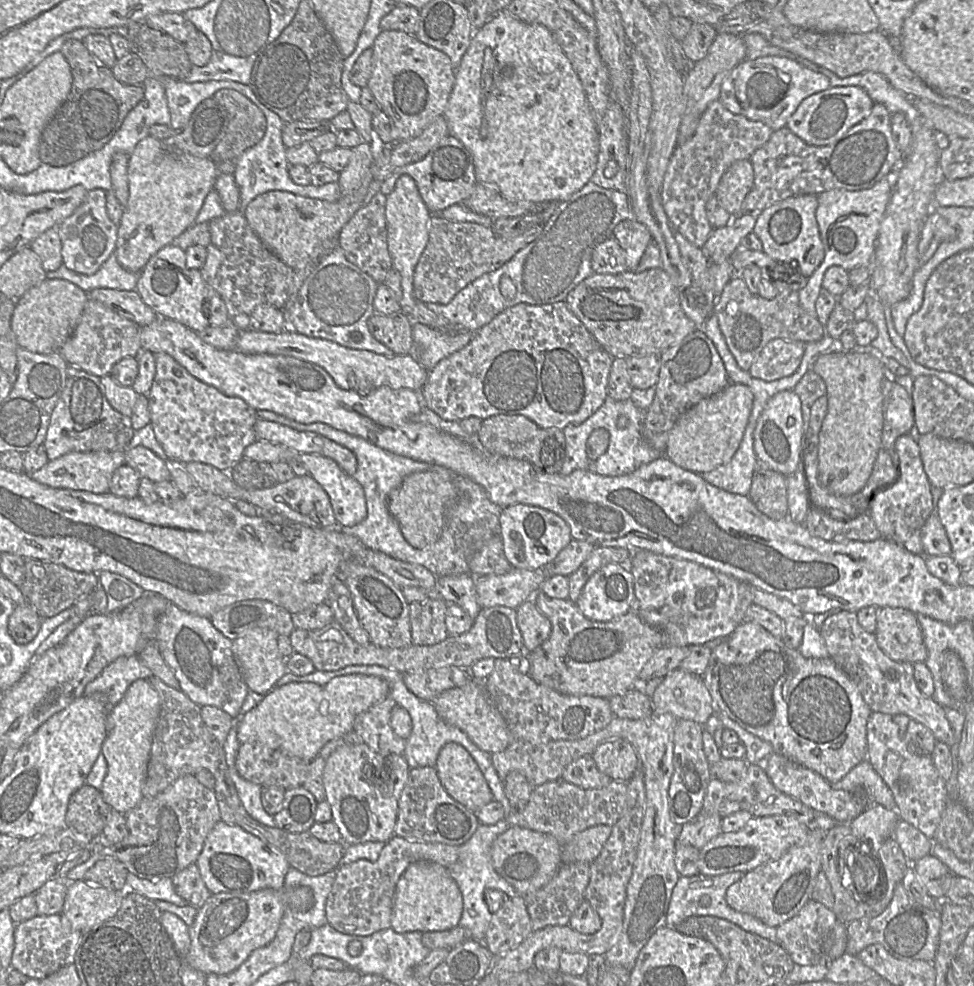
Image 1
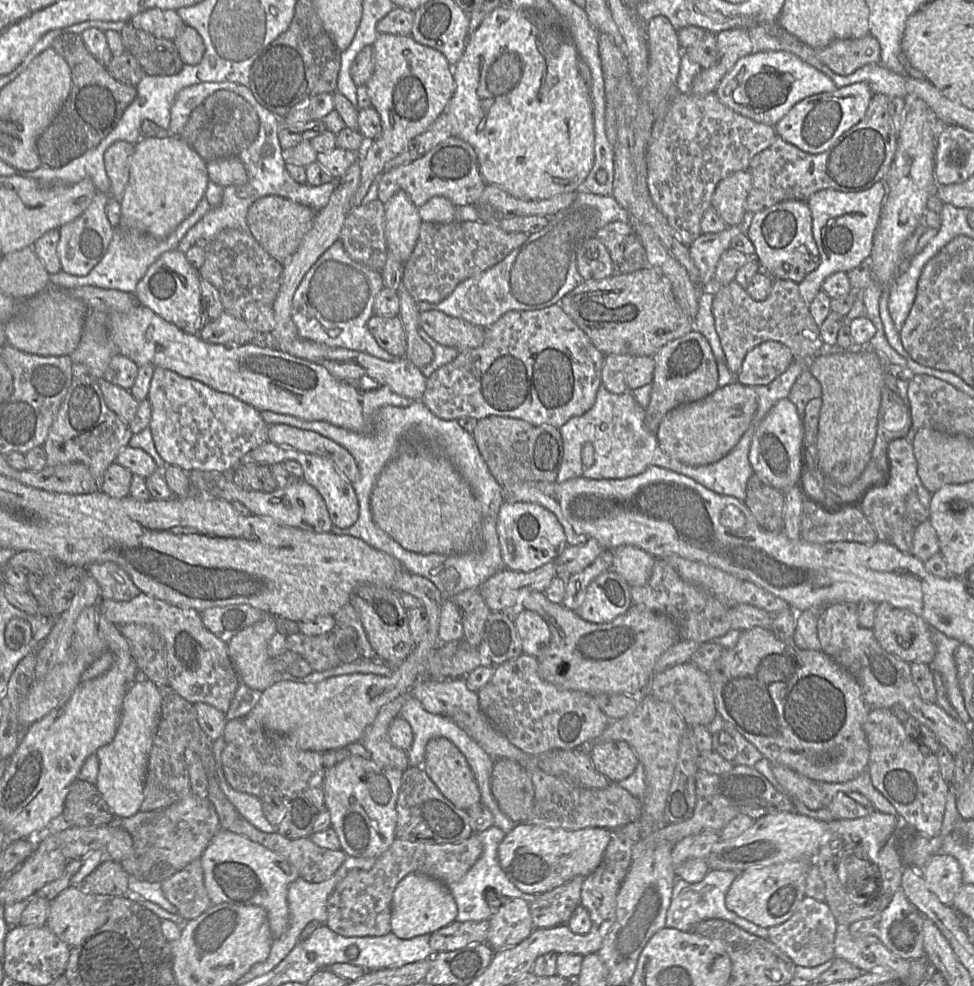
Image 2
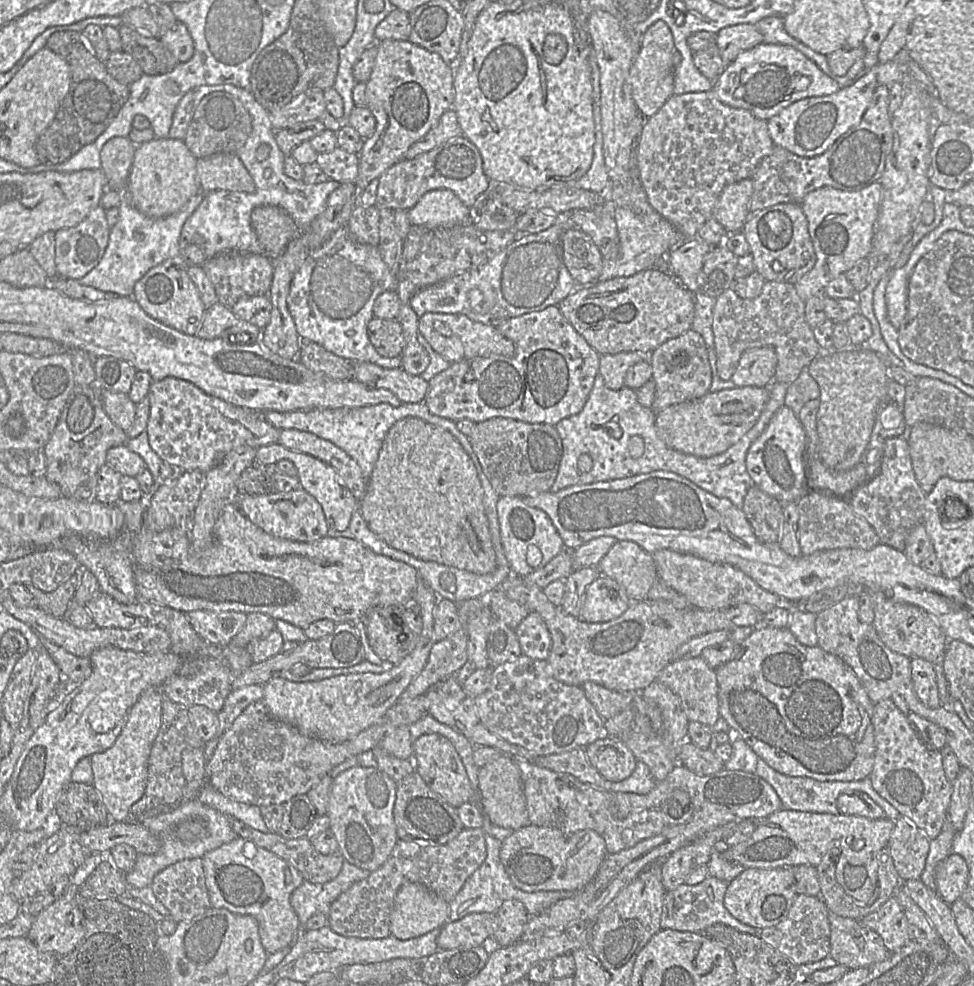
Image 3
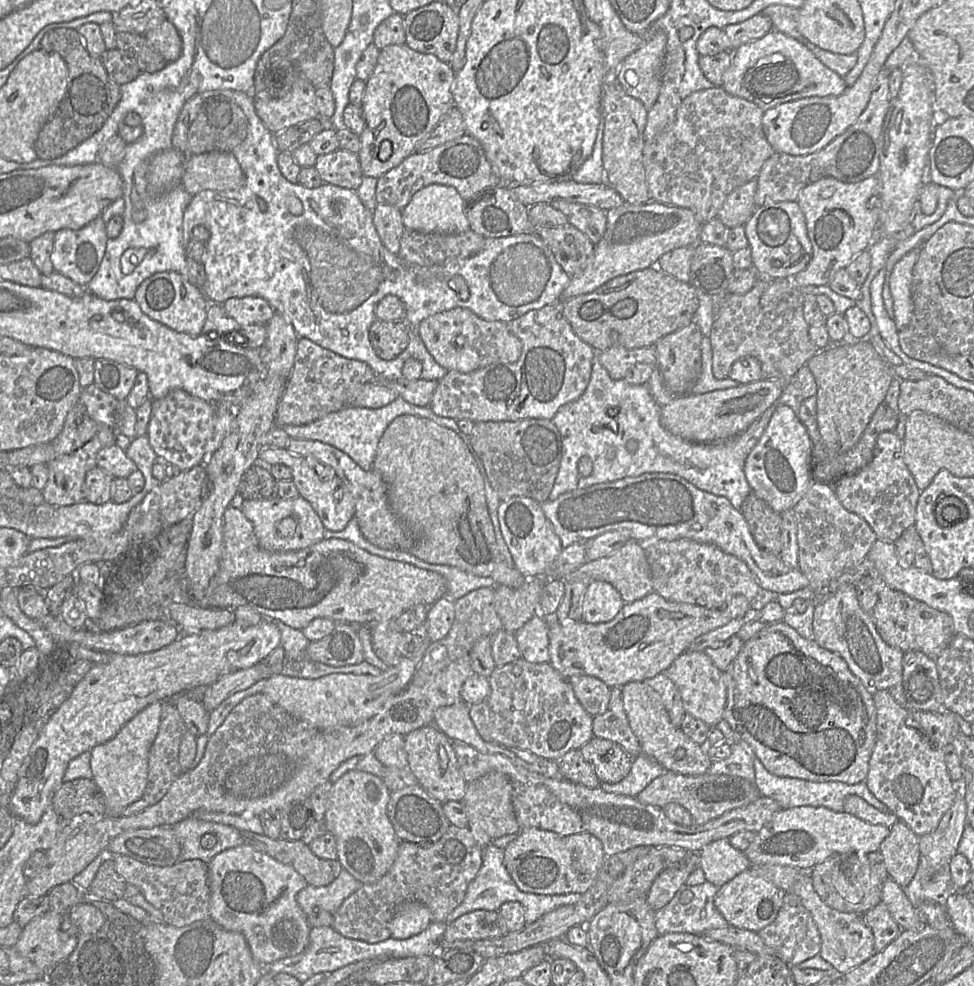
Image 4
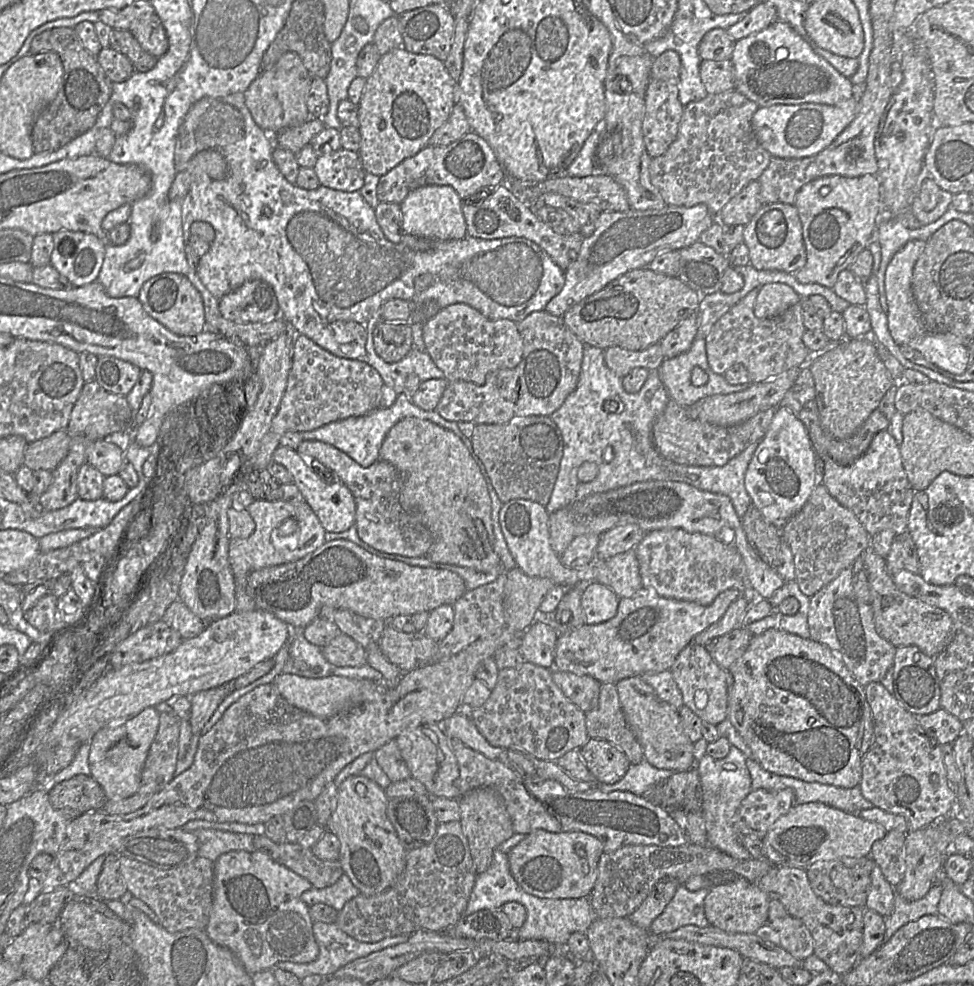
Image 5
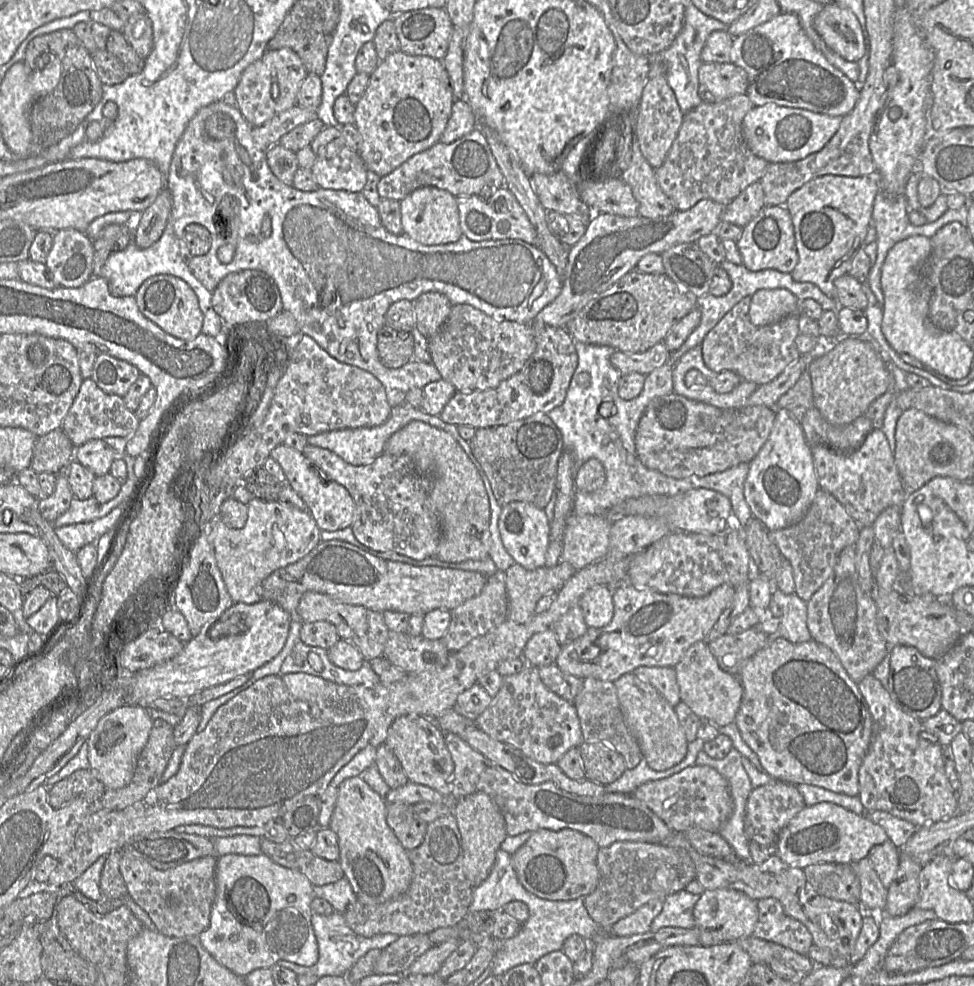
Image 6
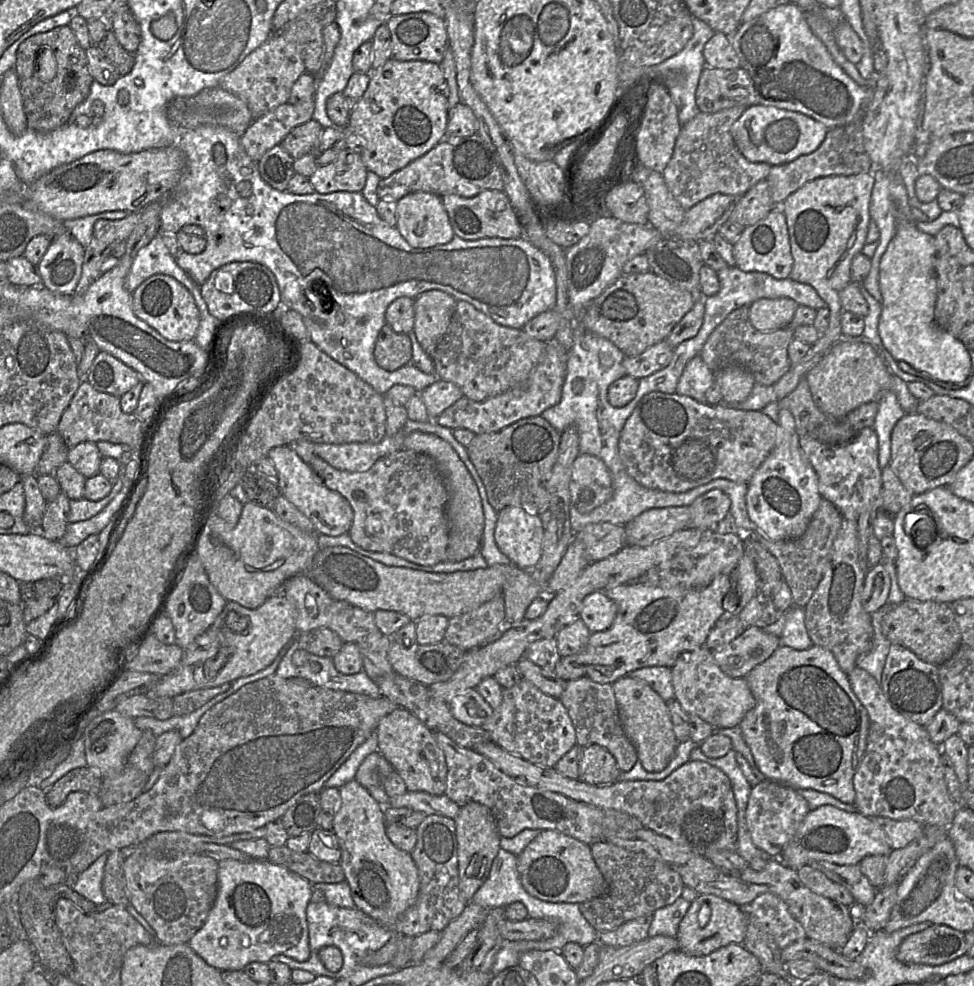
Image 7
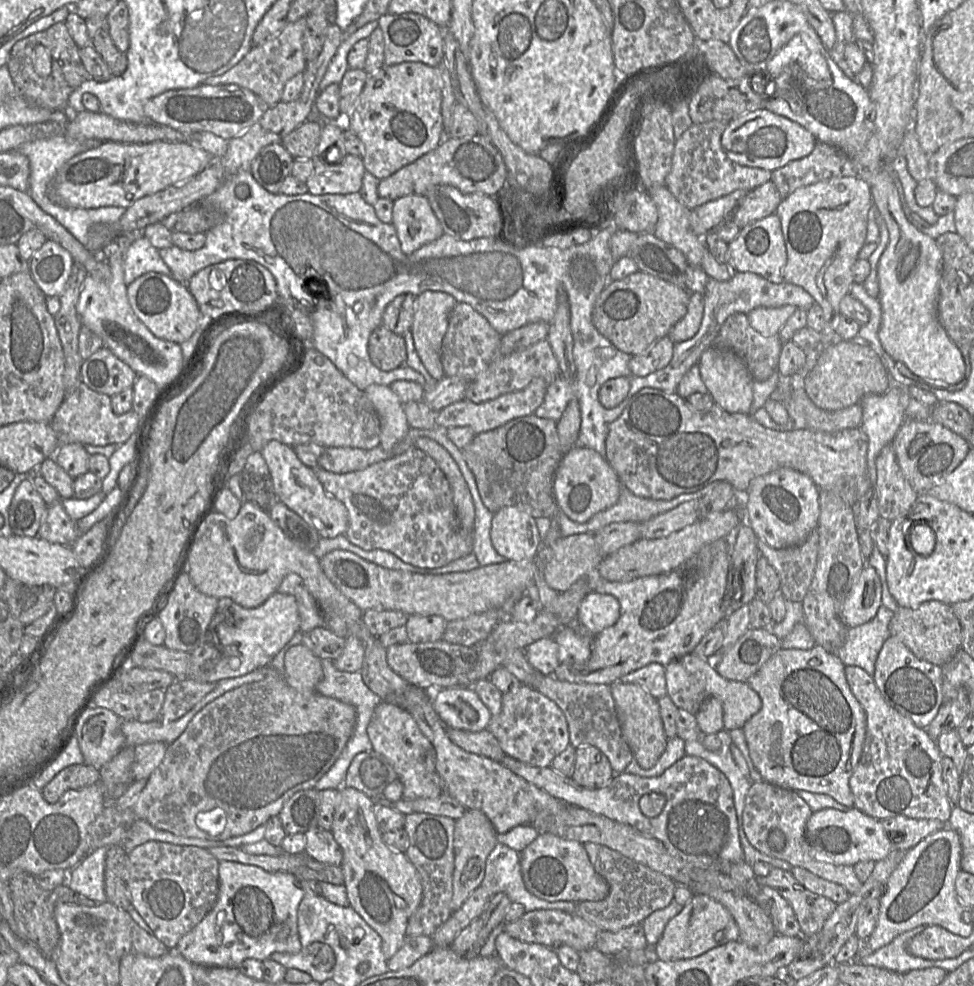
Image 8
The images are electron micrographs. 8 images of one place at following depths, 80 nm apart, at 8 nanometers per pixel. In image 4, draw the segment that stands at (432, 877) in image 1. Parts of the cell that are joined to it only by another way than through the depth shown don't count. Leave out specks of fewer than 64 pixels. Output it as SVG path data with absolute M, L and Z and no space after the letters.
M409 901L396 911L391 924L391 937L405 940L424 931L430 924L430 910L422 903Z

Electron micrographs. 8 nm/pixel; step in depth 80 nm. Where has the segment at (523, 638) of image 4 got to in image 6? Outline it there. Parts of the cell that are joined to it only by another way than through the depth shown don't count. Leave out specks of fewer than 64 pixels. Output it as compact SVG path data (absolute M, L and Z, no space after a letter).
M551 628L529 639L523 651L523 658L527 665L532 667L550 666L556 663L561 647L554 629Z

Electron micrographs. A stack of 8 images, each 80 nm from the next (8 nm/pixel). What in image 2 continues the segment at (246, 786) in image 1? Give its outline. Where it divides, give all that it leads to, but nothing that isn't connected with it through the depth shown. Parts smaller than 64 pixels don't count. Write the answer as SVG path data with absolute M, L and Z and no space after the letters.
M216 765L216 771L220 788L239 813L257 829L267 833L276 832L276 827L269 823L262 811L262 801L256 796L233 789L225 779L222 767Z

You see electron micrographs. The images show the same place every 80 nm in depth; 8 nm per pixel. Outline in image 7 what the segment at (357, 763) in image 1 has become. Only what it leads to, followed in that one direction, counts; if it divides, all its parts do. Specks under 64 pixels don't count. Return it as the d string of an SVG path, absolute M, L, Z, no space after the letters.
M351 780L339 788L340 802L334 814L332 831L341 849L340 866L349 884L354 905L374 919L379 925L391 930L393 924L407 908L414 904L419 891L417 867L410 853L400 850L386 835L384 806L381 806L357 781Z

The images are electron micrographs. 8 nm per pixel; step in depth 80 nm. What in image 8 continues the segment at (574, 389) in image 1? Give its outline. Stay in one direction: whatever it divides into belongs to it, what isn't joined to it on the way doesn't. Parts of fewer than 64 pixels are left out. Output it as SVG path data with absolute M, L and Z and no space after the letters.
M535 378L524 389L503 394L493 400L474 403L467 399L455 402L436 413L436 425L440 428L469 427L475 434L496 429L507 422L535 413L543 403L549 384L543 378Z

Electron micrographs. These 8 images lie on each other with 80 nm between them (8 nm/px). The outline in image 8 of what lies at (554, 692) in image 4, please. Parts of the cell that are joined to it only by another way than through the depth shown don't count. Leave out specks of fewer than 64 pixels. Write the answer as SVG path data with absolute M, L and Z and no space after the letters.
M522 683L517 690L502 695L501 711L492 716L487 730L498 740L505 755L535 767L550 767L553 759L570 745L568 725L561 709L536 689Z

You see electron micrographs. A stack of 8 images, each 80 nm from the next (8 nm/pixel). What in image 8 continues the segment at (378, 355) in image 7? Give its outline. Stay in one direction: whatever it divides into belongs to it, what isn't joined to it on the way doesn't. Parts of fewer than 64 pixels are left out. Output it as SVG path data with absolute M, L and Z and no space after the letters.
M381 324L369 337L368 354L370 361L378 369L395 370L406 363L407 348L404 337Z

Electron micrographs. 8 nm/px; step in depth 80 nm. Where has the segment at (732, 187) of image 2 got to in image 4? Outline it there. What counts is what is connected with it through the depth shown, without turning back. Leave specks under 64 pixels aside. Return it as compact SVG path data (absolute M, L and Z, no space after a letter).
M751 180L735 189L723 203L717 218L729 229L744 226L756 210L758 181Z

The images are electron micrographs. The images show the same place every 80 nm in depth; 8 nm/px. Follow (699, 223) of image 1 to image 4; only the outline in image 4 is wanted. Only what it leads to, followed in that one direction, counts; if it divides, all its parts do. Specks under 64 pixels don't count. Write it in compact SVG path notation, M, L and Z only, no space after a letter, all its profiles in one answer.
M712 87L706 90L700 90L691 93L690 95L682 99L676 111L675 119L671 126L665 131L655 136L650 141L646 141L643 147L642 162L645 169L646 181L648 184L652 201L664 204L666 206L690 209L694 213L696 219L701 224L704 224L714 218L717 218L717 215L726 198L738 187L748 183L751 180L757 180L757 177L763 165L775 152L771 144L768 142L763 130L763 113L764 112L756 104L746 99L730 95L721 87Z

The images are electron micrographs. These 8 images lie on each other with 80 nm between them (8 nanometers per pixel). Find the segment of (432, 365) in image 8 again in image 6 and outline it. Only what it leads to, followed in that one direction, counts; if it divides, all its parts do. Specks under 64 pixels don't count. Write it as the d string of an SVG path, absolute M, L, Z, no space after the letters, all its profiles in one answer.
M426 292L414 301L416 328L426 338L432 337L445 322L452 309L450 300L439 292Z

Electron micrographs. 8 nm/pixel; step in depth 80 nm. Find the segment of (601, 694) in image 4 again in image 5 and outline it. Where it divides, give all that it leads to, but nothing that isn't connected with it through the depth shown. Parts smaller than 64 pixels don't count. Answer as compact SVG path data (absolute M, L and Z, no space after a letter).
M555 668L552 679L565 697L585 713L595 709L599 703L601 683L587 675L576 675Z

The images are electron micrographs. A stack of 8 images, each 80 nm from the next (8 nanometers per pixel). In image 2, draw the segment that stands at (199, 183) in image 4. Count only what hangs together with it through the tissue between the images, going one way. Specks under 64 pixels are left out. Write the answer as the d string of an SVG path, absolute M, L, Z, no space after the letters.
M228 157L207 162L209 180L222 187L244 186L247 171L239 157Z

